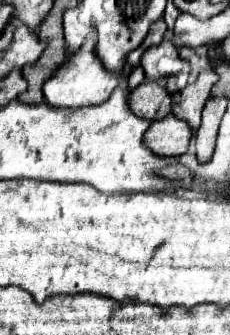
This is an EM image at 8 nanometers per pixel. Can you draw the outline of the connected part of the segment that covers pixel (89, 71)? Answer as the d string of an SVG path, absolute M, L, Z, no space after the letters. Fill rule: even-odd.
M86 41L76 53L68 55L68 59L44 83L42 91L44 91L46 103L52 105L52 107L72 107L72 109L104 103L108 99L108 95L112 93L112 89L116 87L116 81L118 81L120 73L108 71L100 63L102 61L96 55L96 43L94 41Z

